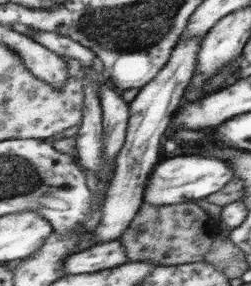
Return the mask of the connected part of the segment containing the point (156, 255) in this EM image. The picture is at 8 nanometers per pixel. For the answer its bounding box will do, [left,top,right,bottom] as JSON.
[118,201,220,266]

